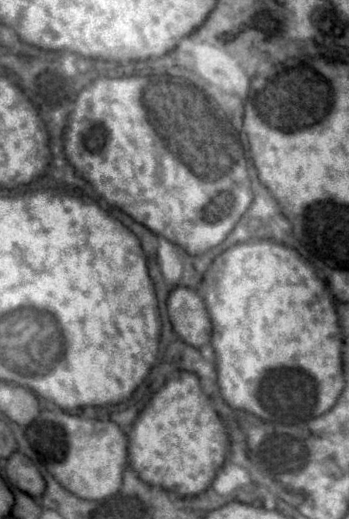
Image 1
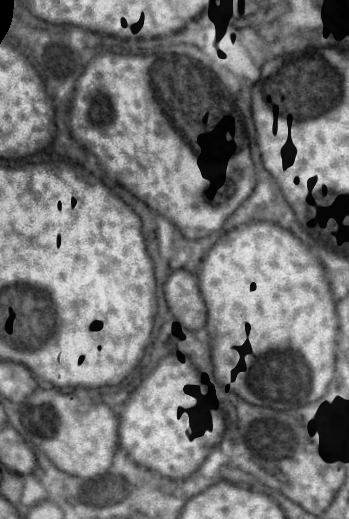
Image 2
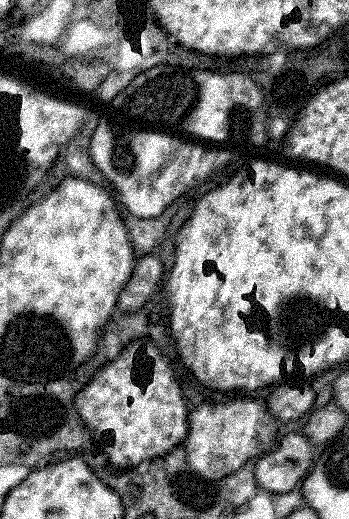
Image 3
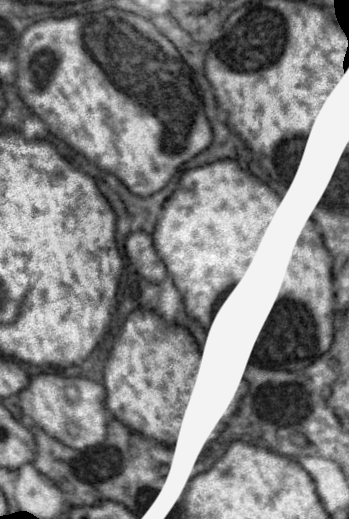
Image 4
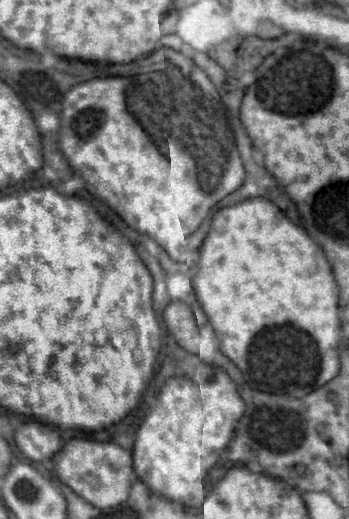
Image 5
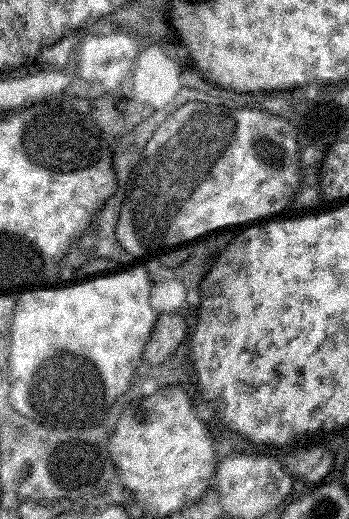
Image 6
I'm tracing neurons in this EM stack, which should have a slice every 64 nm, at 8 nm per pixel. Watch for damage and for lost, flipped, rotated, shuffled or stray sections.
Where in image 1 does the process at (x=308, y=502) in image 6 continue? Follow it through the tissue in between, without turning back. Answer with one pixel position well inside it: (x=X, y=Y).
(x=21, y=472)

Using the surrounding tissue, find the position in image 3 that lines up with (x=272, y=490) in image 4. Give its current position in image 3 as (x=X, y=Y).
(x=43, y=503)

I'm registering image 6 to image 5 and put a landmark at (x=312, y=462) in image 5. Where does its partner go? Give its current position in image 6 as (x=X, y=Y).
(x=39, y=501)

